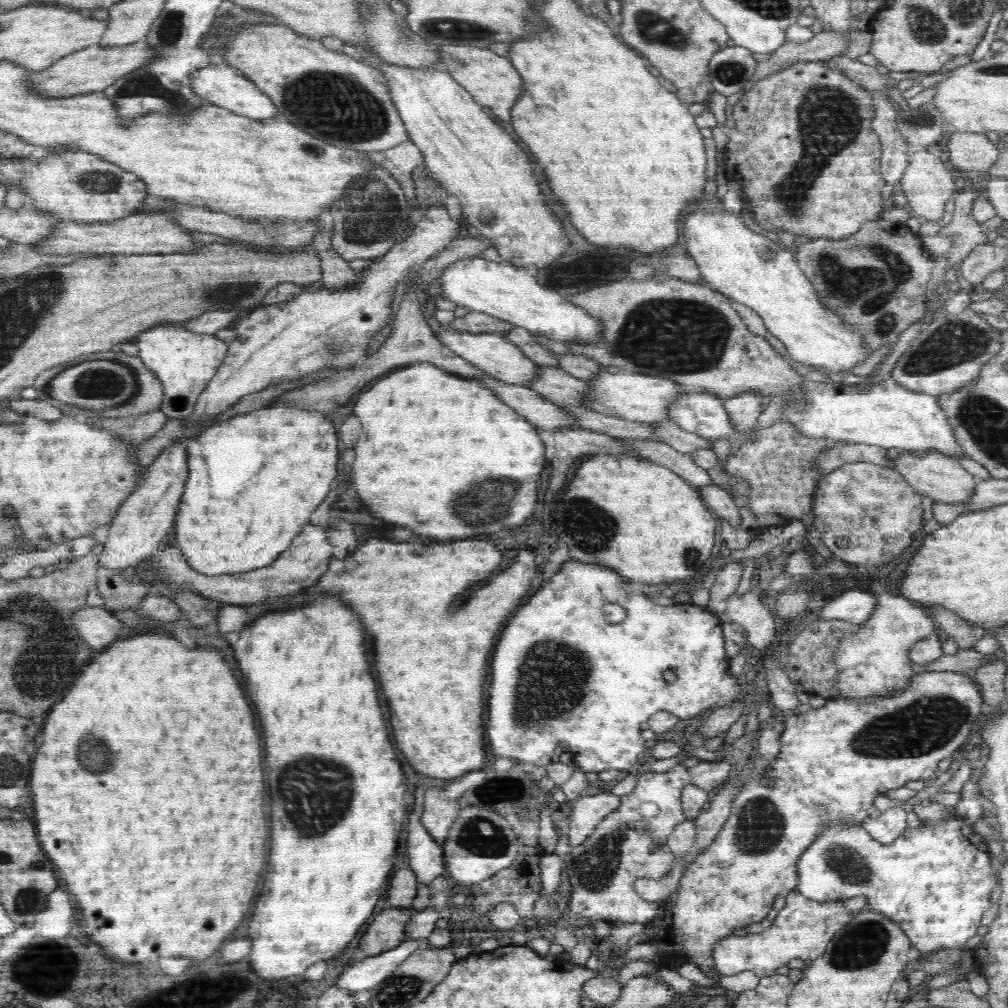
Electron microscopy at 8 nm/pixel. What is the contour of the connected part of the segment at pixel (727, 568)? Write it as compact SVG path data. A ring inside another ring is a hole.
M743 562L727 563L722 570L716 572L713 585L709 588L709 608L718 614L726 610L726 598L735 594L740 578L742 578Z

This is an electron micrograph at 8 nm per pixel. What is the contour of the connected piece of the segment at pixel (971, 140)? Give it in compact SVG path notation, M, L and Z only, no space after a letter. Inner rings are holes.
M958 132L949 139L950 162L962 171L987 171L1001 154L985 133Z

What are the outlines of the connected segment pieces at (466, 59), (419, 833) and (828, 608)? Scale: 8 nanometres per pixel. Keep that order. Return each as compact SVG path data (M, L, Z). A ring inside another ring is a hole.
M448 45L440 48L440 54L442 67L472 95L476 102L491 108L491 113L496 114L500 120L510 121L512 106L516 104L518 96L524 94L522 77L516 67L512 66L510 58L498 56L488 48L474 48L474 46Z
M414 810L409 817L406 837L409 868L419 883L429 884L436 878L447 876L443 845L437 844L421 823L423 810Z
M860 590L846 592L832 602L819 602L822 608L819 617L824 620L844 620L849 623L863 623L876 604L876 596Z

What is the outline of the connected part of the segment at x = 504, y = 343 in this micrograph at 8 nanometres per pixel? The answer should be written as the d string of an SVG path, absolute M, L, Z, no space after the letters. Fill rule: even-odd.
M433 326L433 329L436 338L452 352L466 359L472 365L484 369L486 373L502 382L527 387L528 382L538 378L539 364L522 353L516 343L502 337L501 333L493 333L492 331L465 333L457 330L446 330L442 326Z

